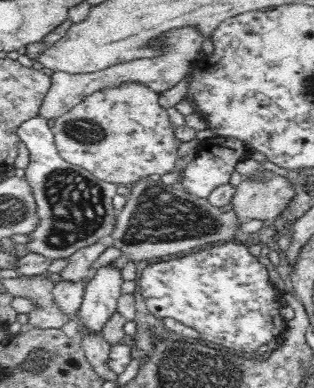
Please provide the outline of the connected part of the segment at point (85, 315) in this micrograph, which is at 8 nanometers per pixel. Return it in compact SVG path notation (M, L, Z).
M110 263L93 270L92 275L93 277L86 283L83 301L75 316L78 316L78 314L81 316L82 327L88 333L97 333L101 332L109 316L116 312L116 304L118 298L122 295L121 288L124 279L122 279L122 273L116 267L110 267Z

